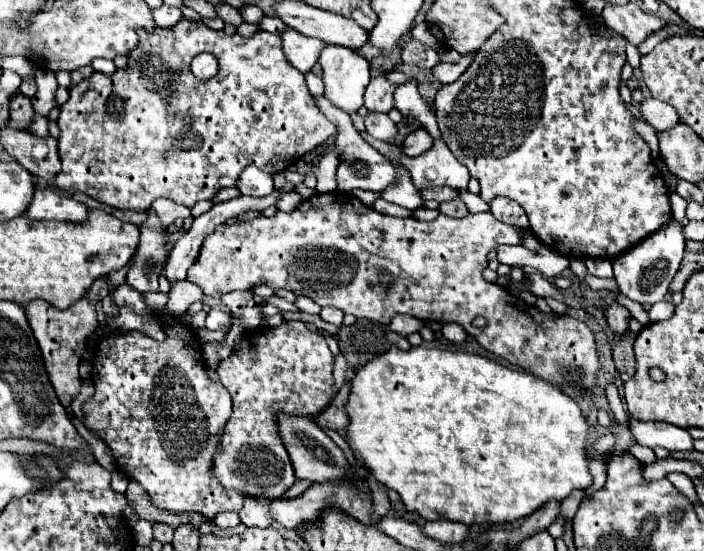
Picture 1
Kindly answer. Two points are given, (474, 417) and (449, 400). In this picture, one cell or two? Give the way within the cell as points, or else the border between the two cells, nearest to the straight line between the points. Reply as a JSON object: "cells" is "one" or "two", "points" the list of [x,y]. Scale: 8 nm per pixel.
{"cells":"one","points":[[459,414]]}

